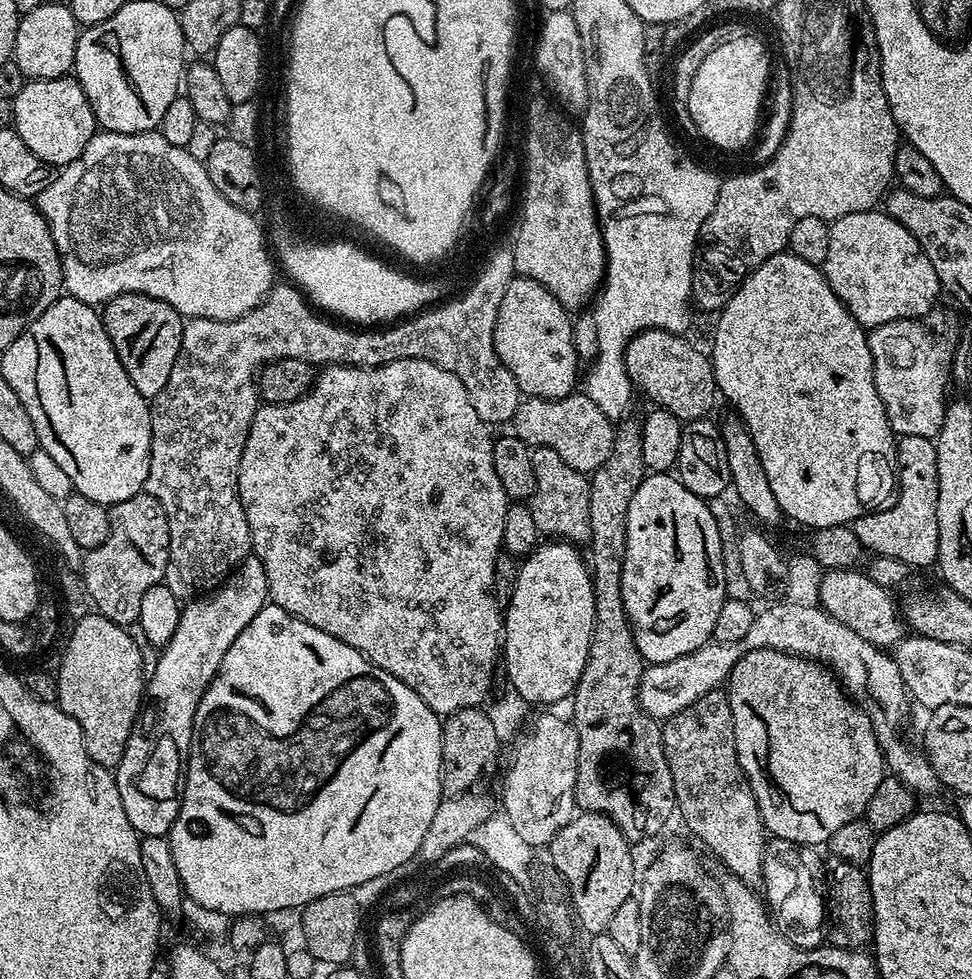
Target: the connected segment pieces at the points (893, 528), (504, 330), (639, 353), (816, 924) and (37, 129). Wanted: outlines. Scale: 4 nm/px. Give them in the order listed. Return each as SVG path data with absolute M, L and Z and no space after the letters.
M901 436L896 440L896 463L894 465L898 473L898 489L900 493L895 493L894 499L887 506L881 507L879 510L865 511L864 515L859 516L851 525L854 534L858 538L861 549L867 550L869 553L877 556L889 556L890 558L898 558L898 562L911 566L913 569L924 568L927 564L930 566L936 564L936 555L938 554L938 454L936 453L935 443L927 436Z
M517 275L510 286L506 286L506 294L502 294L502 306L498 306L498 318L494 326L494 350L506 370L510 370L510 374L514 376L514 382L525 397L561 400L564 396L573 395L575 388L572 387L576 384L576 364L578 365L572 338L573 323L569 309L564 308L562 302L558 302L558 298L554 298L550 290L546 290L546 286L522 275Z
M662 328L639 333L630 348L630 368L638 381L639 391L641 388L656 408L665 408L681 422L703 420L709 415L712 403L718 400L716 376L712 372L711 359L684 338Z
M769 839L764 846L762 862L762 899L775 923L787 940L799 948L818 948L826 940L826 896L822 884L812 880L812 872L804 865L801 845L791 844L789 840Z
M71 75L59 76L53 80L28 80L24 89L12 100L12 124L22 142L26 142L26 146L30 146L30 150L34 150L38 158L53 166L63 166L78 159L82 150L86 150L90 138L98 131L94 110L82 90L80 81Z

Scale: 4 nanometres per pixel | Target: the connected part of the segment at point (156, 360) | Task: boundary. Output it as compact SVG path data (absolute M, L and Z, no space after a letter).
M127 292L115 296L102 308L102 319L106 334L126 370L130 382L134 382L138 394L154 398L170 382L170 370L178 358L182 346L182 334L186 323L185 317L166 302L141 292Z

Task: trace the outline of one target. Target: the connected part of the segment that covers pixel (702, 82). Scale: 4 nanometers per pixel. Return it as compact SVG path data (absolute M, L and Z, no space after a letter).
M729 35L721 44L710 50L710 55L698 66L694 82L690 87L689 114L701 137L711 147L730 147L733 150L744 148L756 132L756 123L760 120L760 103L764 100L764 91L768 88L768 48L756 36Z

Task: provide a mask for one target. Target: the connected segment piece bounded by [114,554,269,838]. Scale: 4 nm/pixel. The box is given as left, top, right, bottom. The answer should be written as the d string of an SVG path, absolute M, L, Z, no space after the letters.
M249 554L236 565L220 586L217 592L212 592L209 596L197 595L181 607L174 638L159 649L157 656L160 657L153 668L151 665L150 675L146 680L146 703L143 705L138 727L130 734L122 762L114 769L118 794L122 798L122 810L126 810L126 818L130 818L132 829L144 838L164 838L172 831L180 813L184 773L188 770L188 753L192 750L192 727L198 702L218 674L218 666L222 666L226 650L234 646L234 638L238 638L238 634L242 634L242 630L246 630L246 626L254 622L254 614L258 614L258 610L269 603L266 570L254 554Z

